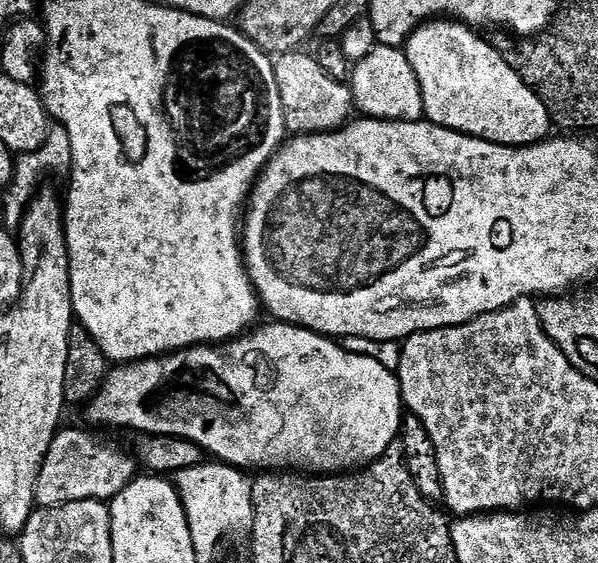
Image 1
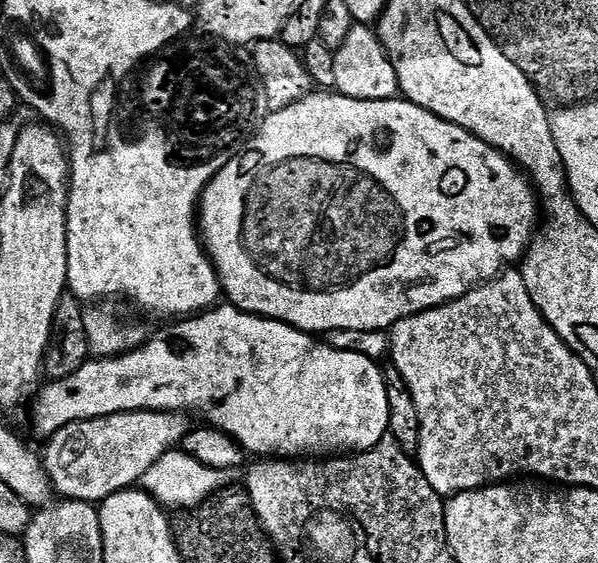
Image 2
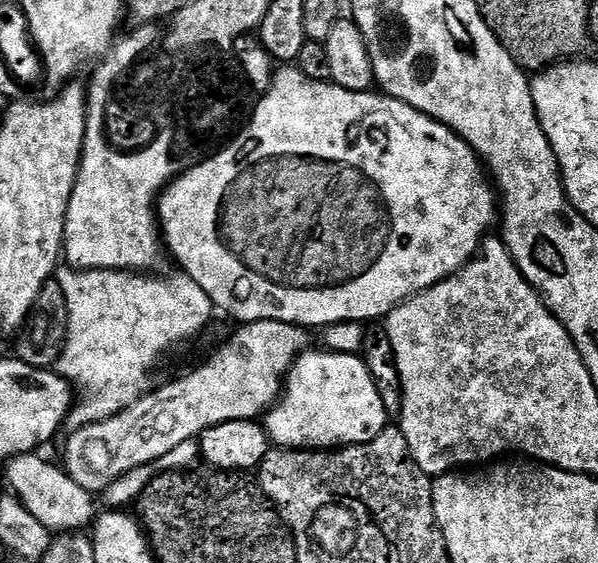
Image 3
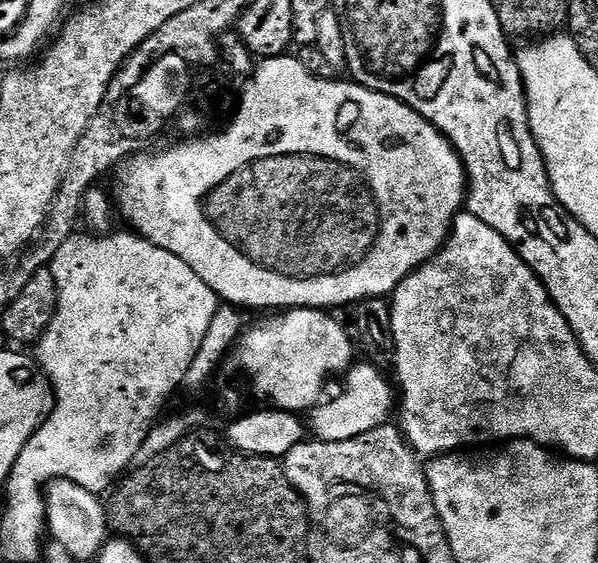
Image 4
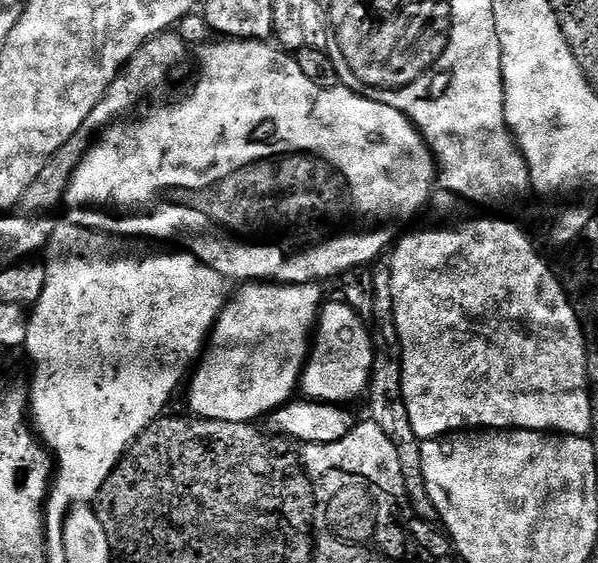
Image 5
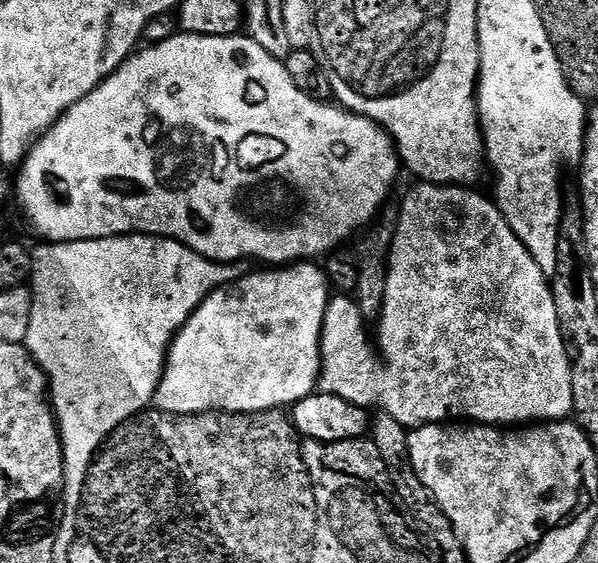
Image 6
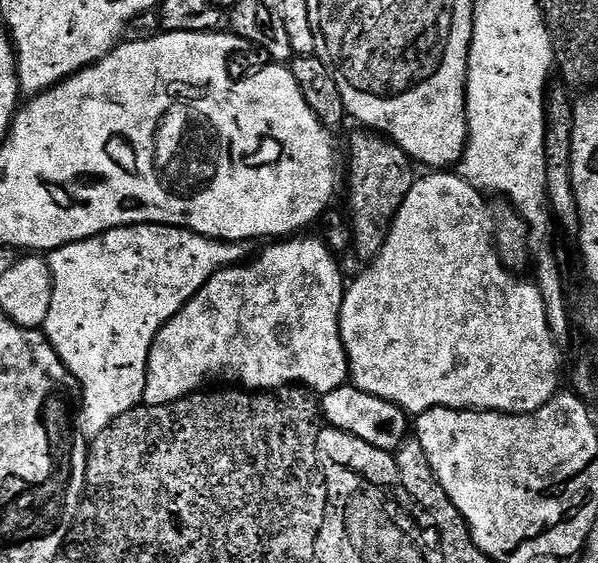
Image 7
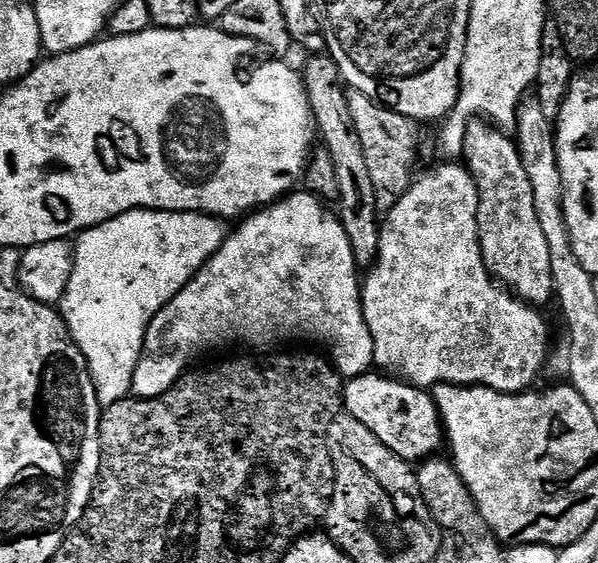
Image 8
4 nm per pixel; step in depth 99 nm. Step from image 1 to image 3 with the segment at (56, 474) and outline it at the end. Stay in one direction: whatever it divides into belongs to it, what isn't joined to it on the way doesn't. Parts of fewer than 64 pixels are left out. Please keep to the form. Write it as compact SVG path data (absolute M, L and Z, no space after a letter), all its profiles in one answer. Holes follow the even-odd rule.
M259 320L253 324L237 327L232 338L201 368L193 370L189 376L180 376L169 384L157 387L129 408L123 408L118 414L106 418L97 424L87 424L84 428L75 429L72 437L64 444L62 467L78 486L93 494L100 494L118 478L128 471L144 468L148 464L160 462L164 455L187 439L200 437L206 430L222 422L235 420L256 420L263 417L273 404L279 401L286 383L286 377L297 356L309 347L309 333L295 324L283 324L277 320Z

